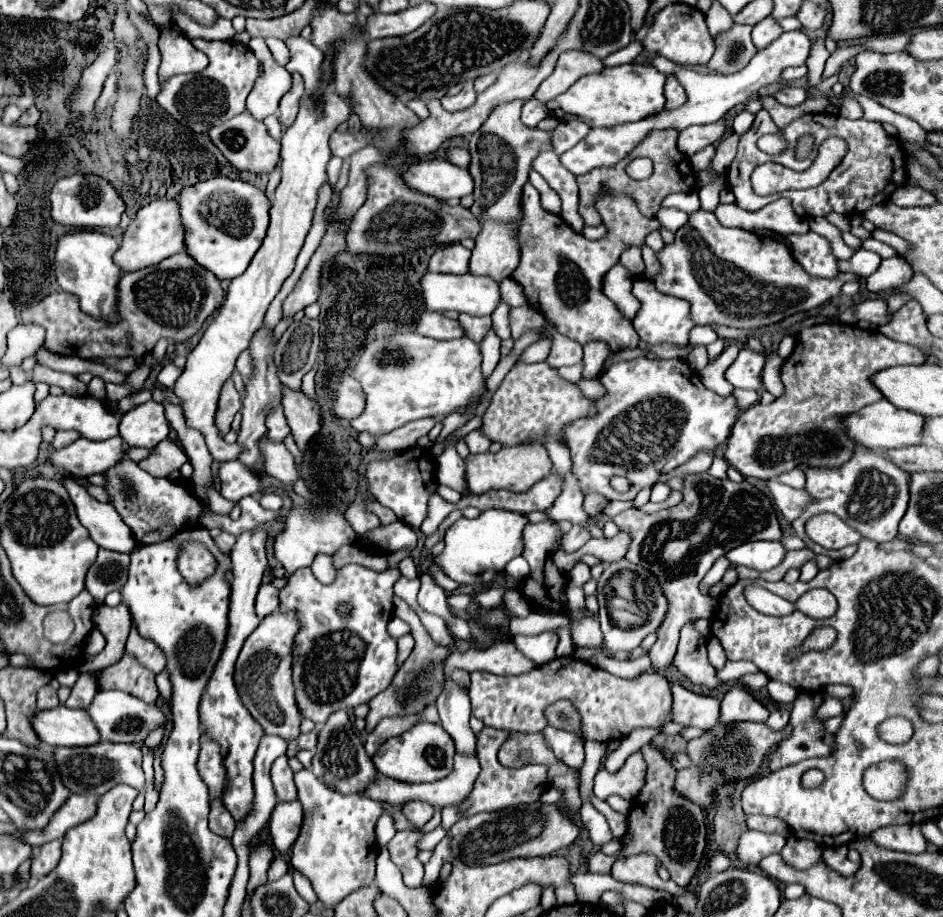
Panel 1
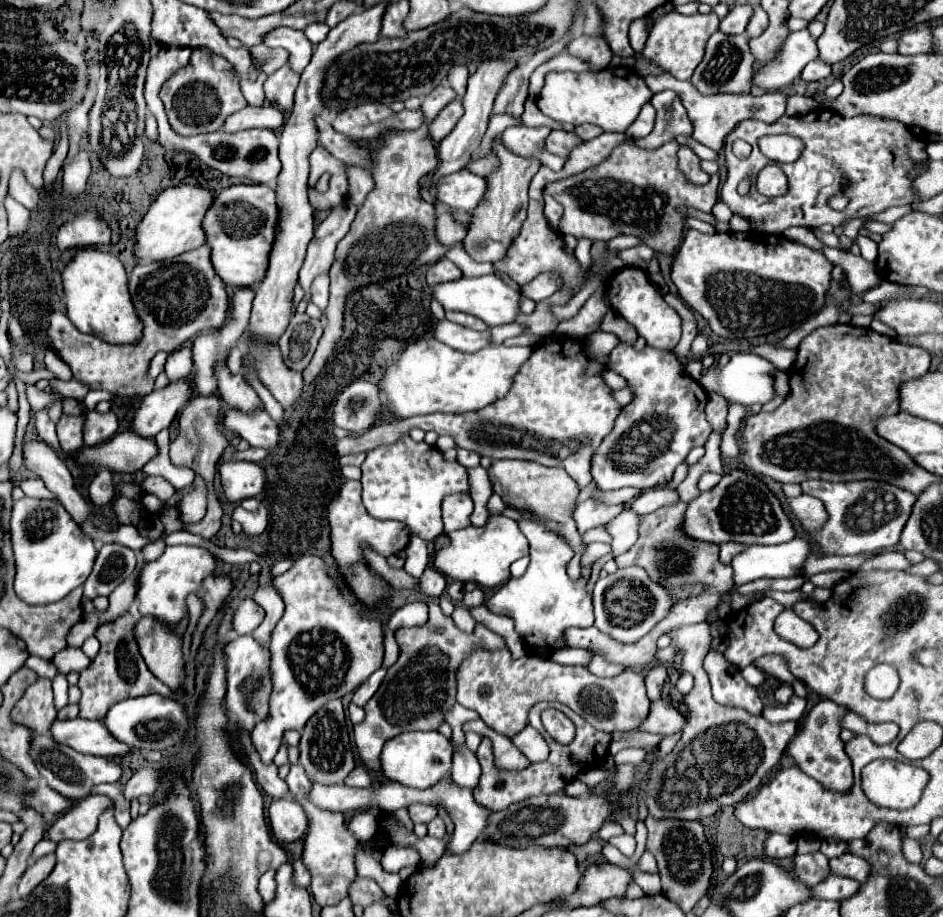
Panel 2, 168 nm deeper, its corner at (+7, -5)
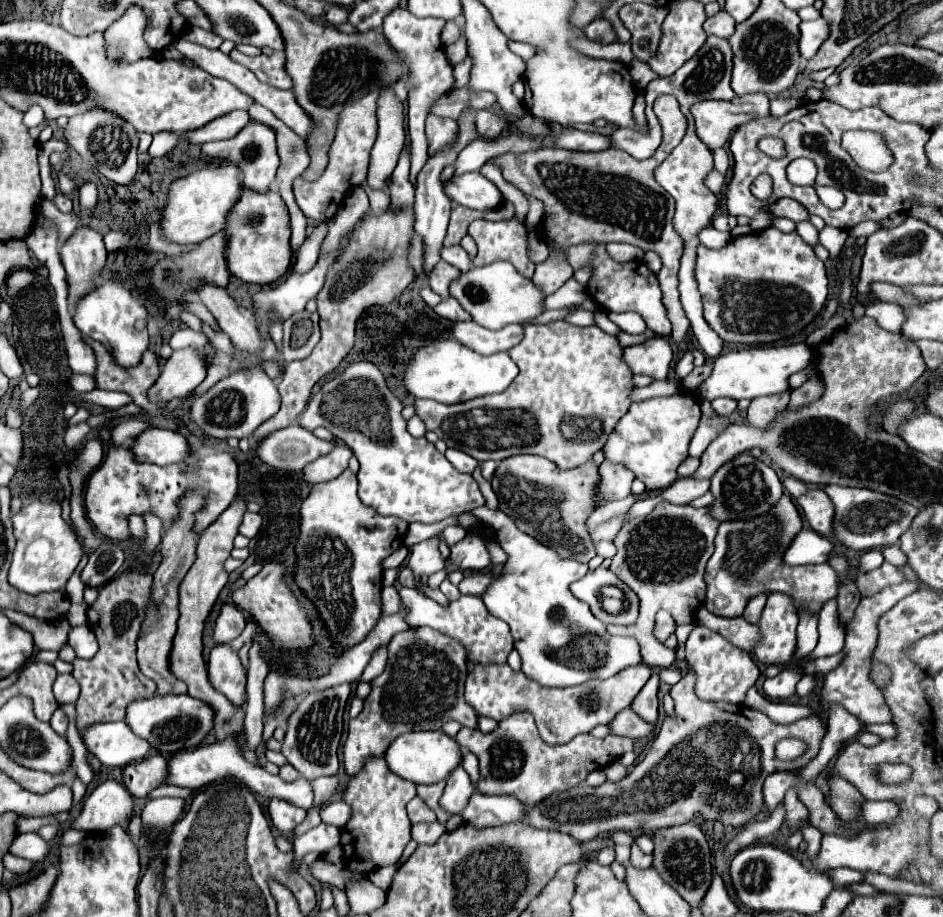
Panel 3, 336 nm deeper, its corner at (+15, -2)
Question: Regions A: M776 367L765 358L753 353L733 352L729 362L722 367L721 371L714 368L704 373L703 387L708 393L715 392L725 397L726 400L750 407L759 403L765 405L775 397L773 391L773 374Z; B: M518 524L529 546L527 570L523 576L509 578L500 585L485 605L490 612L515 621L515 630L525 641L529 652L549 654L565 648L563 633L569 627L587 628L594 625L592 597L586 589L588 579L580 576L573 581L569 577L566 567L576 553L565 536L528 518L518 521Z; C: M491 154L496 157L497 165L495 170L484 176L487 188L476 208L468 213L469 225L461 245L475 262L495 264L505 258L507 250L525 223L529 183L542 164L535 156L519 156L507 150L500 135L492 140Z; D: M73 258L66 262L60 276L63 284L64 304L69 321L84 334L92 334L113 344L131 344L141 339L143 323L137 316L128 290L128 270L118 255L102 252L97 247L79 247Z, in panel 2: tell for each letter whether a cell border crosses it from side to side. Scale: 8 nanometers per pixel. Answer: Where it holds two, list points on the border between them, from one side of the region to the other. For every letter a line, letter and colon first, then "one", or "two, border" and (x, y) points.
A: one
B: one
C: one
D: one

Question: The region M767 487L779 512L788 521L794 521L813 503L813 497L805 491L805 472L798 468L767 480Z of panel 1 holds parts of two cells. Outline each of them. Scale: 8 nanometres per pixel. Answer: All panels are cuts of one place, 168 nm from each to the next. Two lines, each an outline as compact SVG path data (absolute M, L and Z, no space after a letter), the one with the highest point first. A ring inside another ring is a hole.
M798 468L792 469L792 471L787 471L787 473L782 473L778 477L778 481L783 485L788 485L788 487L793 487L793 489L805 488L806 476L805 472Z
M778 478L769 479L767 482L770 496L777 510L788 522L798 519L804 509L813 503L813 497L805 491L805 488L793 489L780 483Z

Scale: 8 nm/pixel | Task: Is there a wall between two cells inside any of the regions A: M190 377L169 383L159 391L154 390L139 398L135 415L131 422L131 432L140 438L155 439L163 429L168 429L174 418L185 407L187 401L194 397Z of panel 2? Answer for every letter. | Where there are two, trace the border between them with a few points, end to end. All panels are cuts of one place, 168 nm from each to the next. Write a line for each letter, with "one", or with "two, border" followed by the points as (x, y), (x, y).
A: one

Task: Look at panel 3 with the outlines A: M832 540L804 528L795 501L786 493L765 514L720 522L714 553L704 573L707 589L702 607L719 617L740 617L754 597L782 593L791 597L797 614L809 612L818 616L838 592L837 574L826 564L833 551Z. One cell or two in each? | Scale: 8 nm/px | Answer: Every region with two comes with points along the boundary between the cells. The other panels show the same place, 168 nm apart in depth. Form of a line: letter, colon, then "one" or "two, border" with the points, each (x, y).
A: two, border (804, 528), (792, 539), (784, 551), (782, 559), (790, 565), (825, 563)

